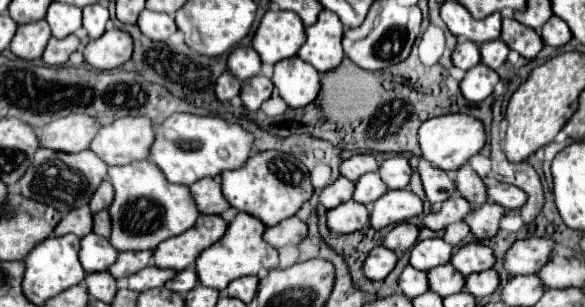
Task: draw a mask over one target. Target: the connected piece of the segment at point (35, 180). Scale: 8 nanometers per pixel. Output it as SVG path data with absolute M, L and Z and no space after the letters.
M38 148L38 152L34 154L34 162L26 170L18 186L22 196L48 204L66 214L72 208L88 206L92 194L96 192L100 182L106 180L106 176L108 176L108 164L100 160L92 150L82 150L78 154L64 154L48 148Z

